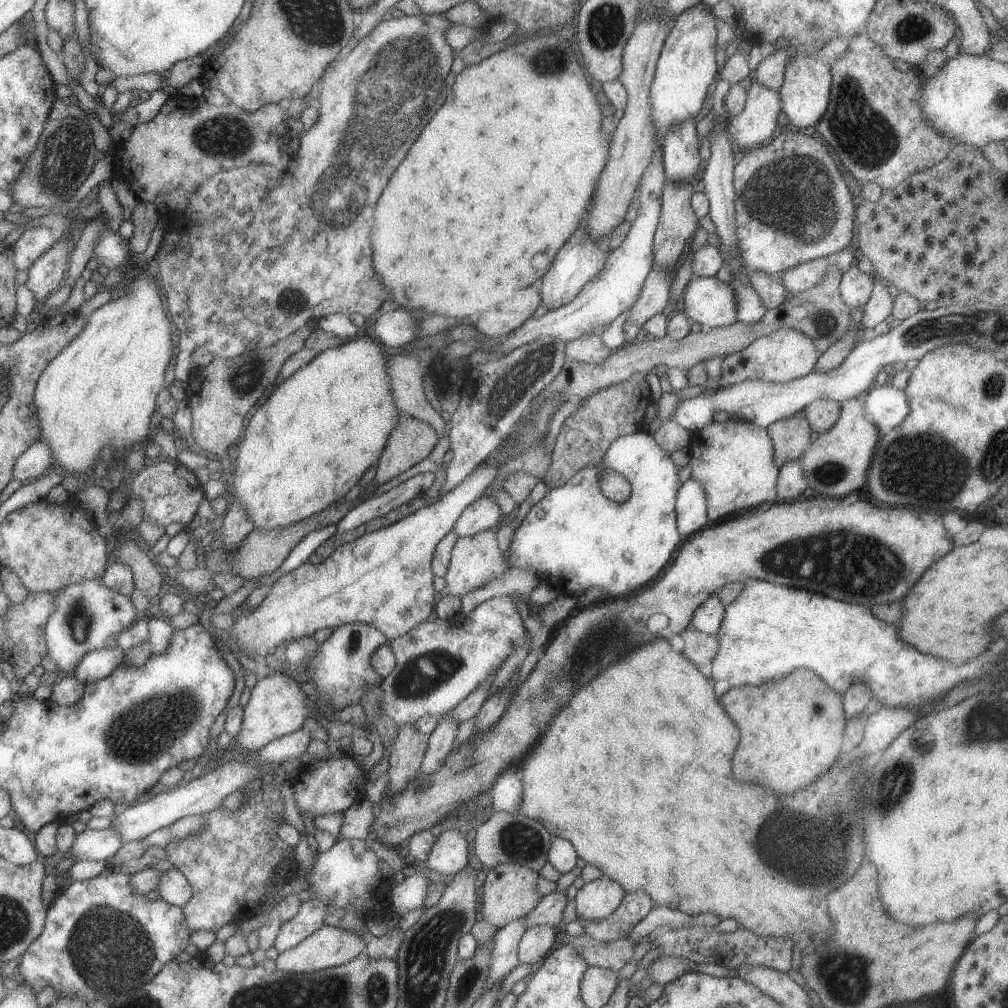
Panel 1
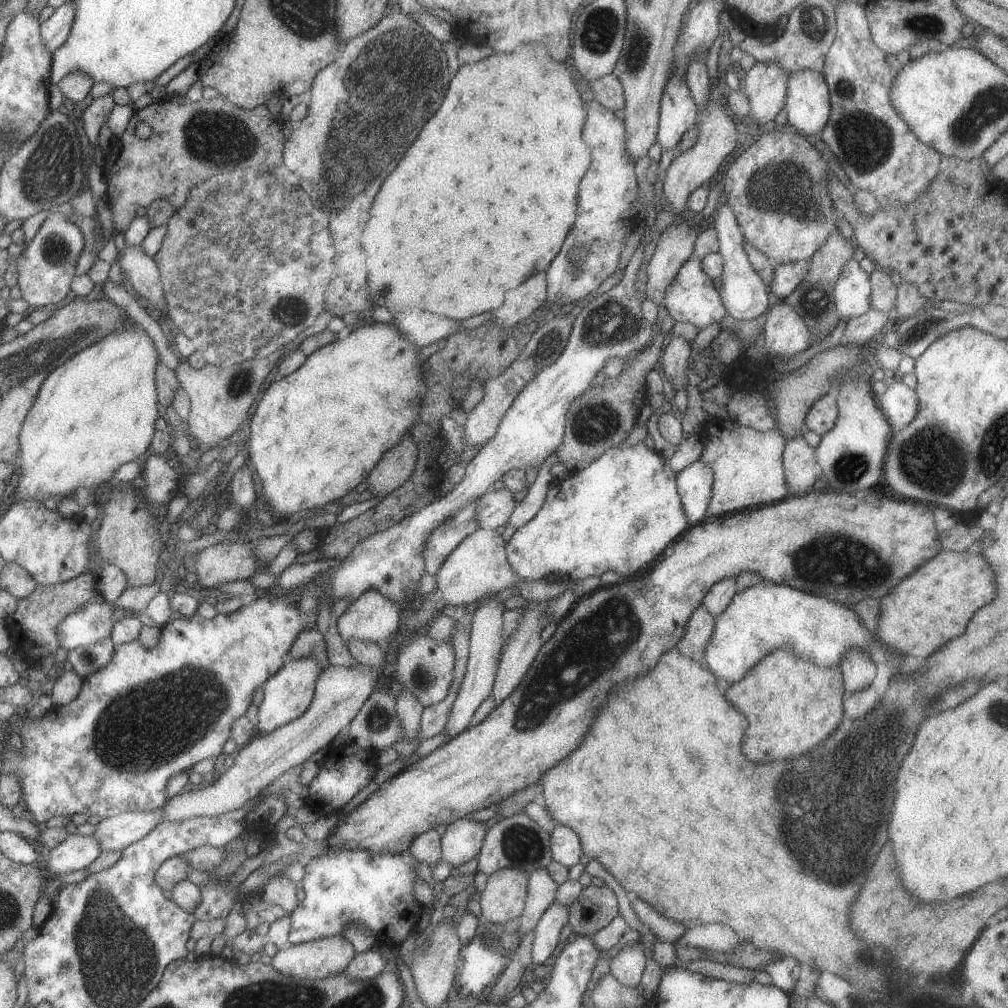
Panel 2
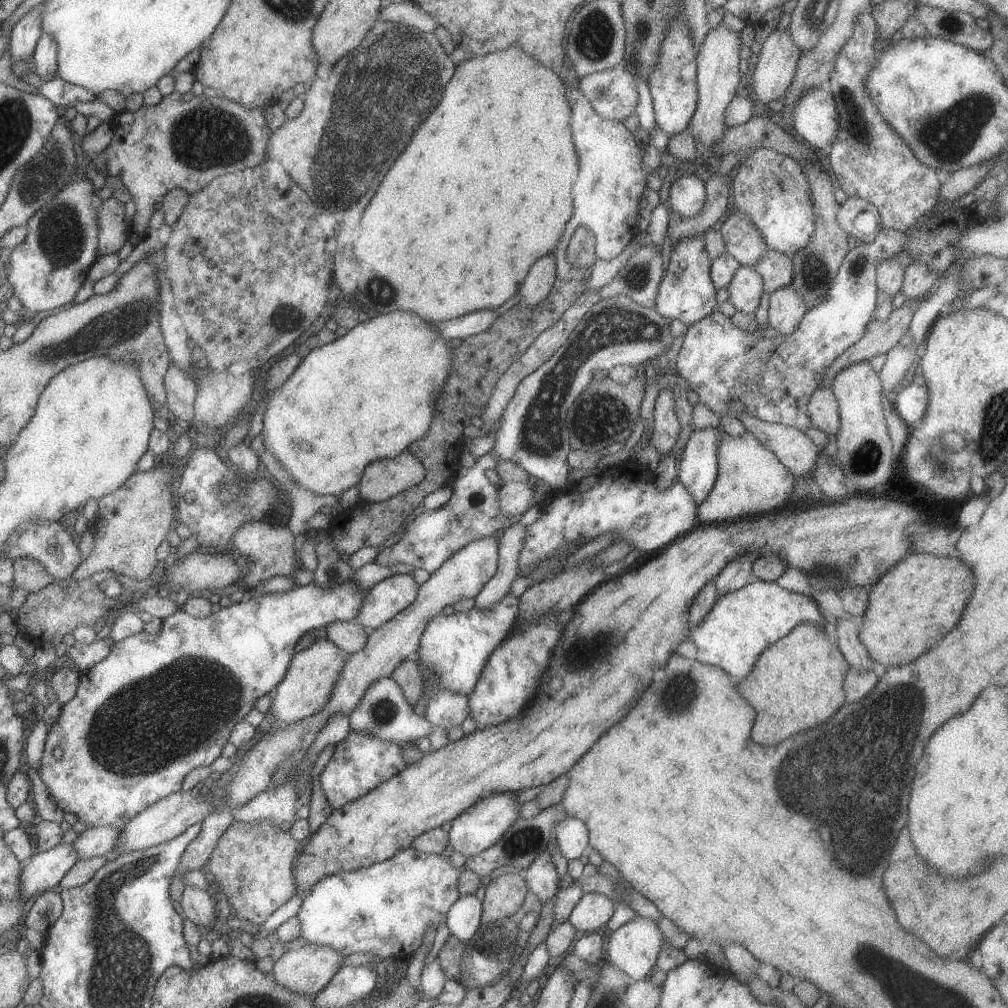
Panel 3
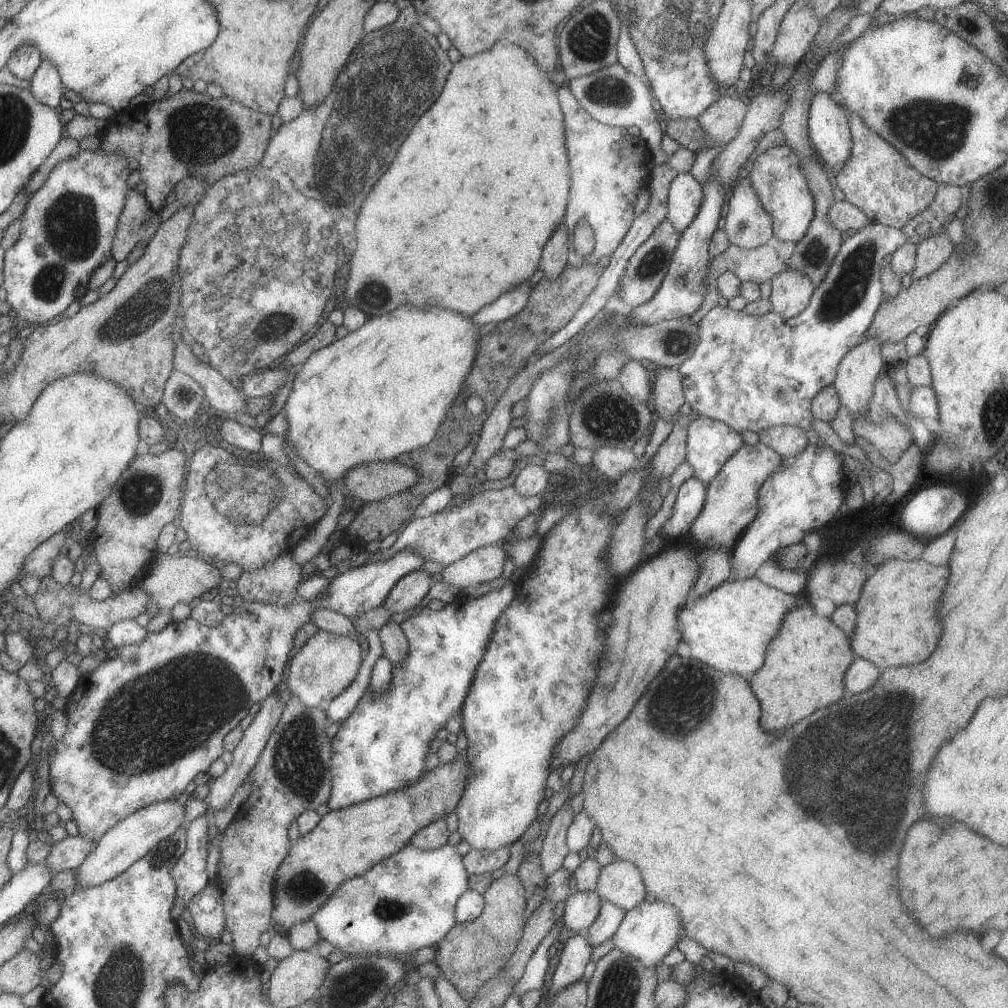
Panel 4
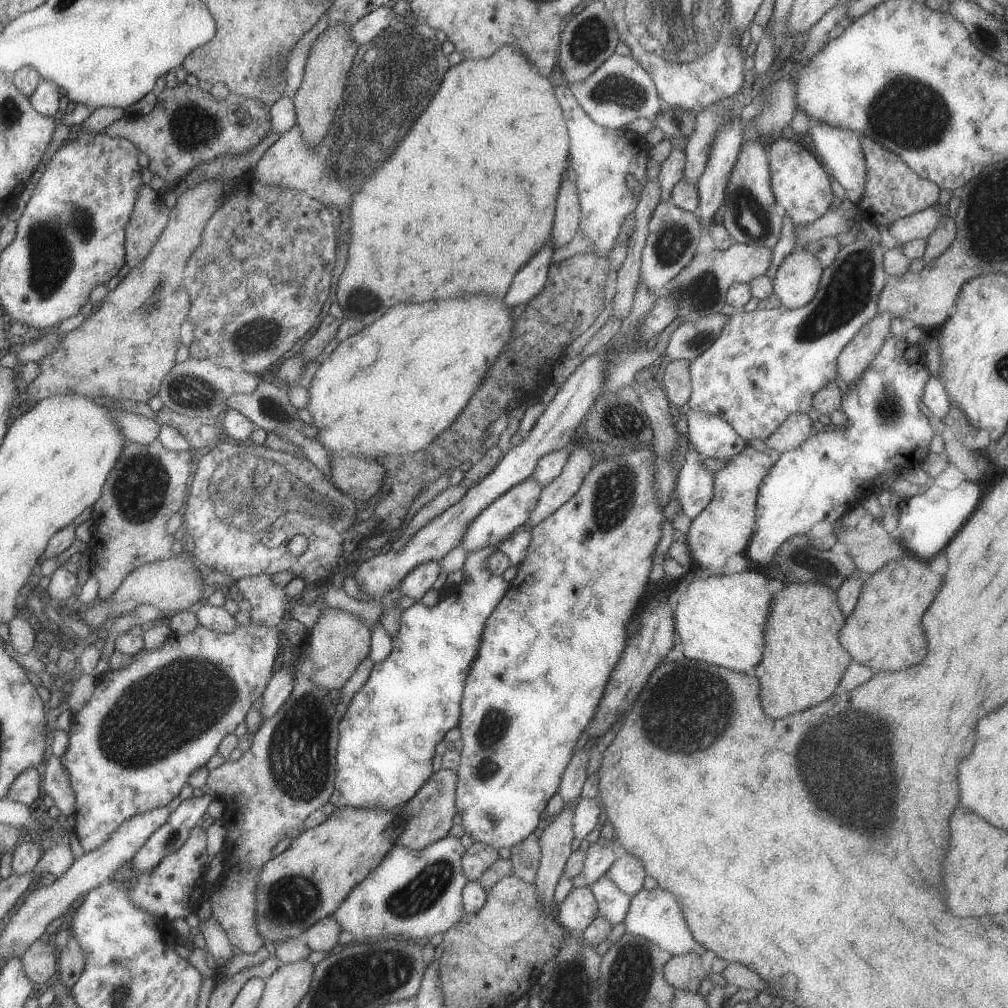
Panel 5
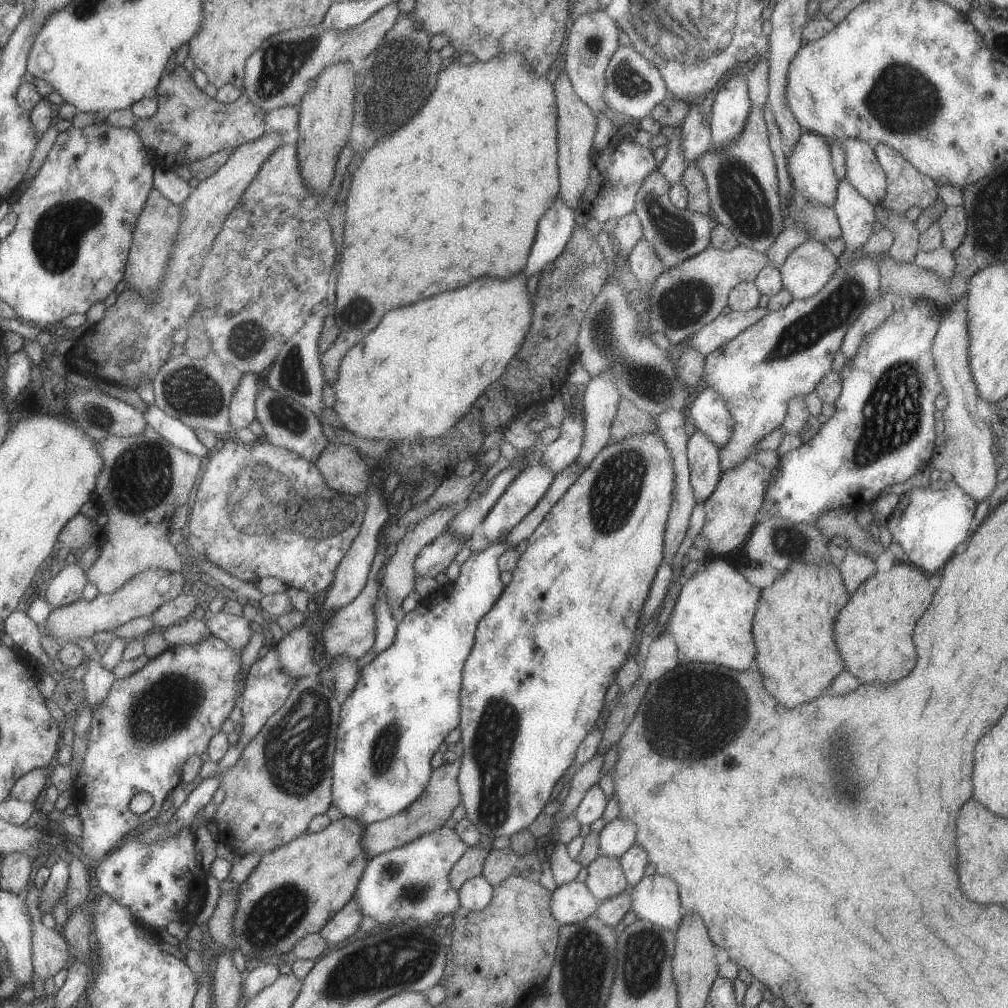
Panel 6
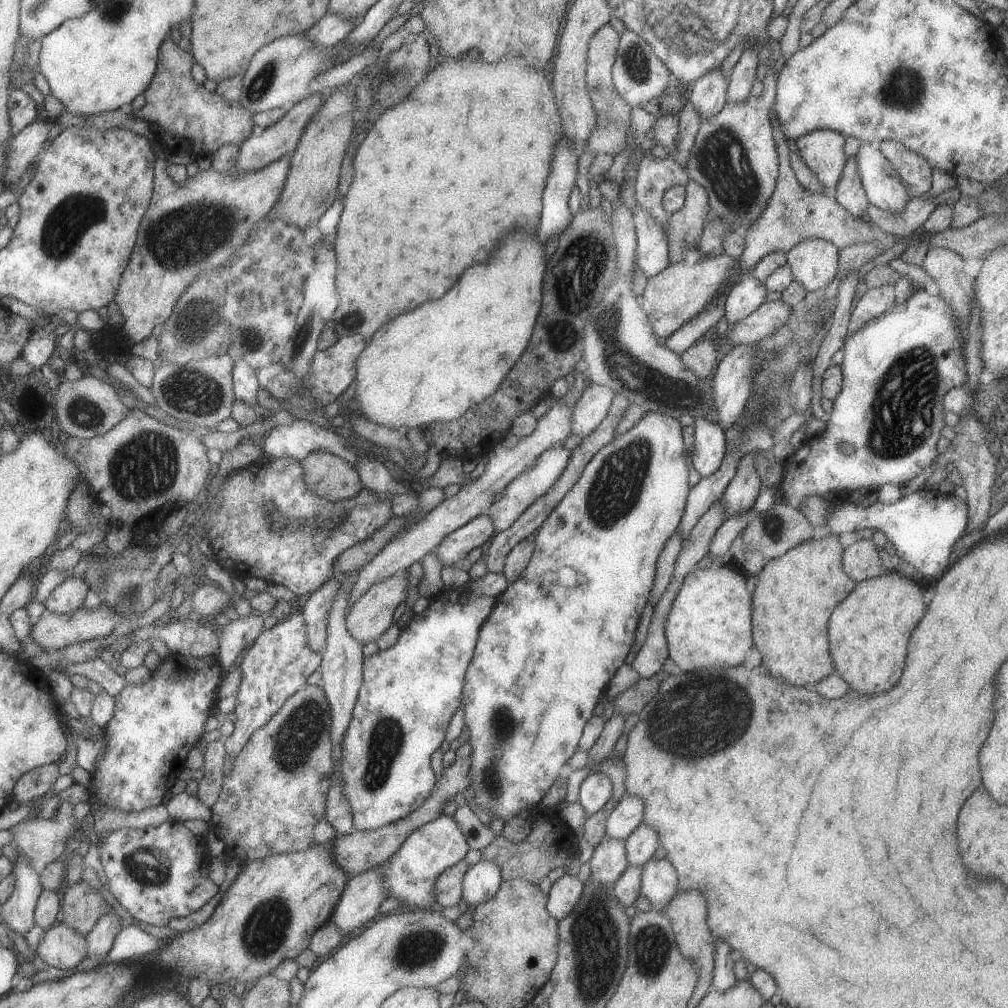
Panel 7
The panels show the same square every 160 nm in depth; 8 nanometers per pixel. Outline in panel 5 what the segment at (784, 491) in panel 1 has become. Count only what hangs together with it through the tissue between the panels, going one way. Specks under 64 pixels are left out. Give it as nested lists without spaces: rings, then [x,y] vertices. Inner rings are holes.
[[[792,414],[765,443],[778,453],[794,450],[811,437],[812,427],[813,422],[807,414]]]

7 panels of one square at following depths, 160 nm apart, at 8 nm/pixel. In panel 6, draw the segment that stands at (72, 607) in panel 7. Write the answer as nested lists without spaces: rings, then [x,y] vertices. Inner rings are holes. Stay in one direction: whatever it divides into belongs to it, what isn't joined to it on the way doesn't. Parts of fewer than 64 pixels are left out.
[[[78,563],[66,564],[48,584],[45,600],[53,608],[76,603],[81,600],[87,582],[87,575]]]

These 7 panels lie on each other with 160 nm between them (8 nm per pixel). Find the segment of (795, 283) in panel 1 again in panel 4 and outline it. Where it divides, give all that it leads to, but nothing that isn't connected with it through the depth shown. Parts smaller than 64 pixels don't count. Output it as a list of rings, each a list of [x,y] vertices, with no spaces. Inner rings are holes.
[[[734,244],[730,245],[730,248],[726,250],[720,256],[716,256],[711,260],[710,268],[708,270],[708,288],[706,288],[706,296],[704,296],[704,302],[702,306],[698,308],[698,311],[691,316],[690,322],[699,322],[700,318],[710,312],[714,306],[717,306],[720,302],[721,296],[717,294],[716,280],[720,277],[720,274],[724,272],[732,272],[738,276],[741,282],[749,281],[755,284],[763,284],[767,280],[771,281],[774,276],[778,276],[782,270],[788,270],[788,265],[784,263],[784,260],[778,255],[778,249],[772,246],[763,245],[762,247],[754,249],[740,249]]]

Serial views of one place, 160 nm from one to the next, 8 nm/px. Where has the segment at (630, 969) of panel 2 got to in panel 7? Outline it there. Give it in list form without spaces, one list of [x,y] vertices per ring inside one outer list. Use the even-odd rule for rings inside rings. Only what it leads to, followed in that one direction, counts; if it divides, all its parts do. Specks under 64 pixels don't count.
[[[665,858],[651,859],[643,866],[640,895],[645,896],[652,905],[652,910],[664,912],[666,904],[679,891],[678,874]]]

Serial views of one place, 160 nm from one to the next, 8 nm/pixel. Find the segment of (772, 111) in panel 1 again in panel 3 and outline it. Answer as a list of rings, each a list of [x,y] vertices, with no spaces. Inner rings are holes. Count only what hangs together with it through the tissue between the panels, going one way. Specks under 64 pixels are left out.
[[[789,28],[774,29],[763,42],[759,59],[753,66],[753,98],[765,106],[777,98],[784,98],[795,75],[801,48],[795,45]]]

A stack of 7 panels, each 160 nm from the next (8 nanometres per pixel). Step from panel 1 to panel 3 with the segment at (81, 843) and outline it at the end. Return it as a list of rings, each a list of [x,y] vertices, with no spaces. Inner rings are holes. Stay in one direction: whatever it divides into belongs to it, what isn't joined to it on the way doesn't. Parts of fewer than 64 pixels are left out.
[[[63,842],[50,850],[34,855],[30,863],[21,869],[19,876],[24,904],[38,892],[58,890],[62,877],[78,859],[80,858],[74,844]]]

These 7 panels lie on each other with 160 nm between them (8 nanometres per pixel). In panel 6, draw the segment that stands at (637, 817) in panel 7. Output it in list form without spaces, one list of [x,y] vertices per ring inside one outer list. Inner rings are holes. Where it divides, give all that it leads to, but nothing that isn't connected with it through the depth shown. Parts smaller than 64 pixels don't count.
[[[618,817],[599,832],[598,856],[621,858],[636,843],[637,828],[631,820]]]

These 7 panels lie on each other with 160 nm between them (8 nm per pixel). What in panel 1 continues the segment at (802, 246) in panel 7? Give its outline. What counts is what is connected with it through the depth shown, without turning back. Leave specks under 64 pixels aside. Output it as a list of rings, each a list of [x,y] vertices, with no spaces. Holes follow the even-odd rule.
[[[782,327],[769,335],[757,338],[744,350],[726,355],[722,361],[723,383],[733,385],[745,380],[785,383],[816,370],[819,356],[814,341],[806,333]]]

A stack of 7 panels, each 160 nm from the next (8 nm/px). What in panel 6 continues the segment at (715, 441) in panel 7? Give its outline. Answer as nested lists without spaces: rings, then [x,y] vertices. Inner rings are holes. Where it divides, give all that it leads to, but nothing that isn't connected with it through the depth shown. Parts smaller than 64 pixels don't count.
[[[700,430],[689,437],[687,458],[690,482],[698,503],[705,504],[718,486],[722,474],[719,453],[718,446]]]

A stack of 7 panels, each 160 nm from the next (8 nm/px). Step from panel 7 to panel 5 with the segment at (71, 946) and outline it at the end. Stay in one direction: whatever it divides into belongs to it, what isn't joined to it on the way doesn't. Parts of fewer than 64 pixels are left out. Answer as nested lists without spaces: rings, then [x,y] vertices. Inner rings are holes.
[[[36,940],[21,957],[22,970],[32,983],[47,983],[55,979],[58,964],[56,946],[42,940]]]

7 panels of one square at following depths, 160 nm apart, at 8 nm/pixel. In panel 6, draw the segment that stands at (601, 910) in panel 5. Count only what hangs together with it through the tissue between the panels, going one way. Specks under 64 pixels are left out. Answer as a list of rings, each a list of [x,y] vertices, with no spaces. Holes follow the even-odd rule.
[[[597,856],[596,860],[587,867],[589,875],[585,882],[586,886],[601,902],[614,899],[629,888],[619,858]]]

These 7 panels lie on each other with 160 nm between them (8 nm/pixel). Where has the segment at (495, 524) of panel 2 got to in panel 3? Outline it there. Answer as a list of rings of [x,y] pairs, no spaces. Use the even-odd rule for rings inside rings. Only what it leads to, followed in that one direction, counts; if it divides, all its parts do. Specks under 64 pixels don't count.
[[[507,482],[498,489],[499,505],[505,518],[515,521],[535,504],[533,482]]]

